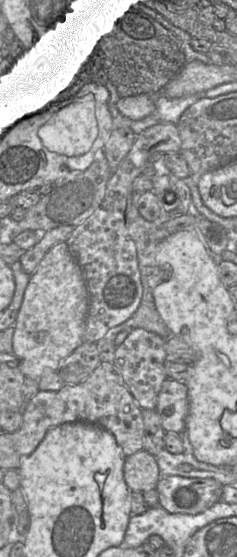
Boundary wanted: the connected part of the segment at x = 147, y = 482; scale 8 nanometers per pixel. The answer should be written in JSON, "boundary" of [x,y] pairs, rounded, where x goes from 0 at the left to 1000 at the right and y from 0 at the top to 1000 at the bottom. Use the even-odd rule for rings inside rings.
{"boundary":[[[608,806],[527,822],[519,853],[540,876],[582,883],[658,876],[675,860],[654,820]]]}

